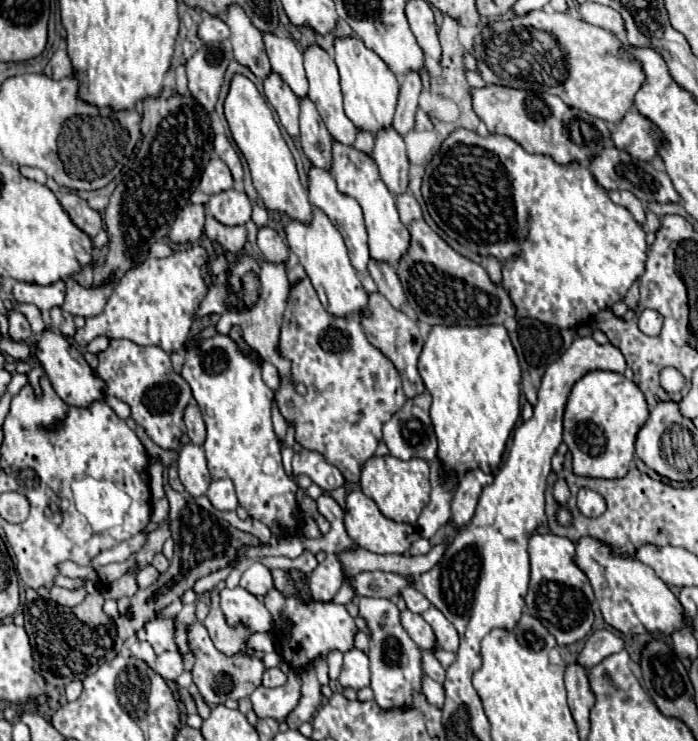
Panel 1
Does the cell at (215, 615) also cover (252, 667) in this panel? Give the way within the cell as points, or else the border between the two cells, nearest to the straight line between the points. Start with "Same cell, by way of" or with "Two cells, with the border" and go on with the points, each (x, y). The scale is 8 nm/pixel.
Two cells, with the border (203, 623), (213, 644), (221, 652), (228, 655), (250, 655)

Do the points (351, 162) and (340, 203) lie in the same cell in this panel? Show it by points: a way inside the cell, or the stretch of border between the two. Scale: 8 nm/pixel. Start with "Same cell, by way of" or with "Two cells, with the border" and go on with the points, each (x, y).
Two cells, with the border (330, 169), (337, 183), (337, 188), (341, 192), (352, 196), (361, 206), (368, 234), (370, 258)

